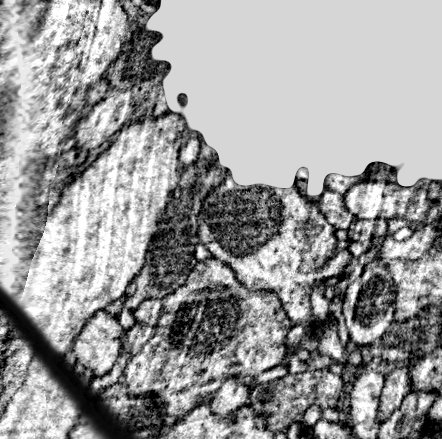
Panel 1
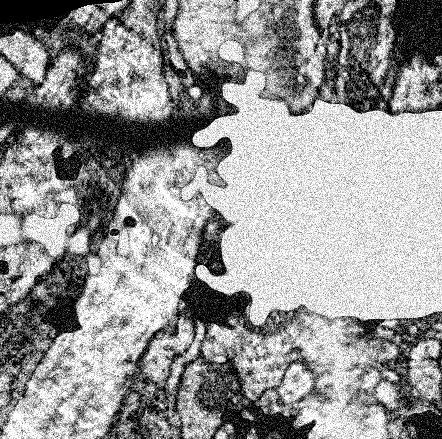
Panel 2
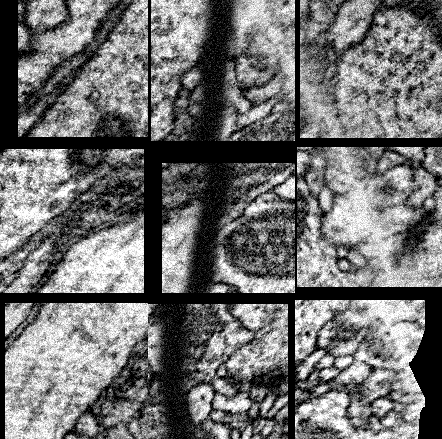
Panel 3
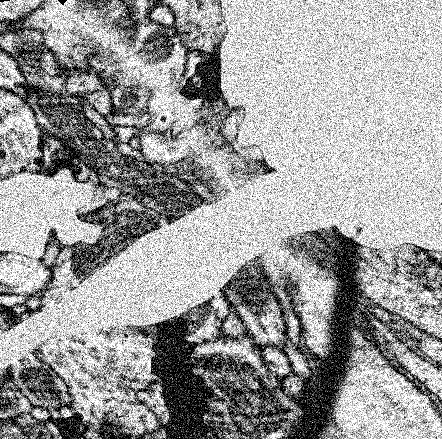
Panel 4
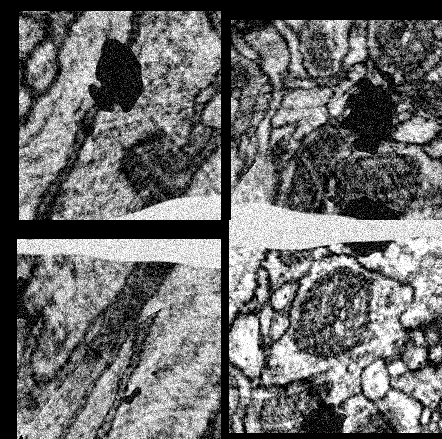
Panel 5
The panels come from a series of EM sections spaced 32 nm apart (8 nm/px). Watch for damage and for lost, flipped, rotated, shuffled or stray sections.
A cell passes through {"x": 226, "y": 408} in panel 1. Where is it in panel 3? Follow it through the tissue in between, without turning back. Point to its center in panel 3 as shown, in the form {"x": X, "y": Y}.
{"x": 199, "y": 400}

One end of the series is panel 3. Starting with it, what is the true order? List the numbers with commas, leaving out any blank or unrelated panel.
3, 4, 5, 2, 1

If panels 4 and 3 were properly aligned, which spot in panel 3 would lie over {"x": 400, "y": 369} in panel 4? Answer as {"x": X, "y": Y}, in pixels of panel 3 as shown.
{"x": 28, "y": 321}

